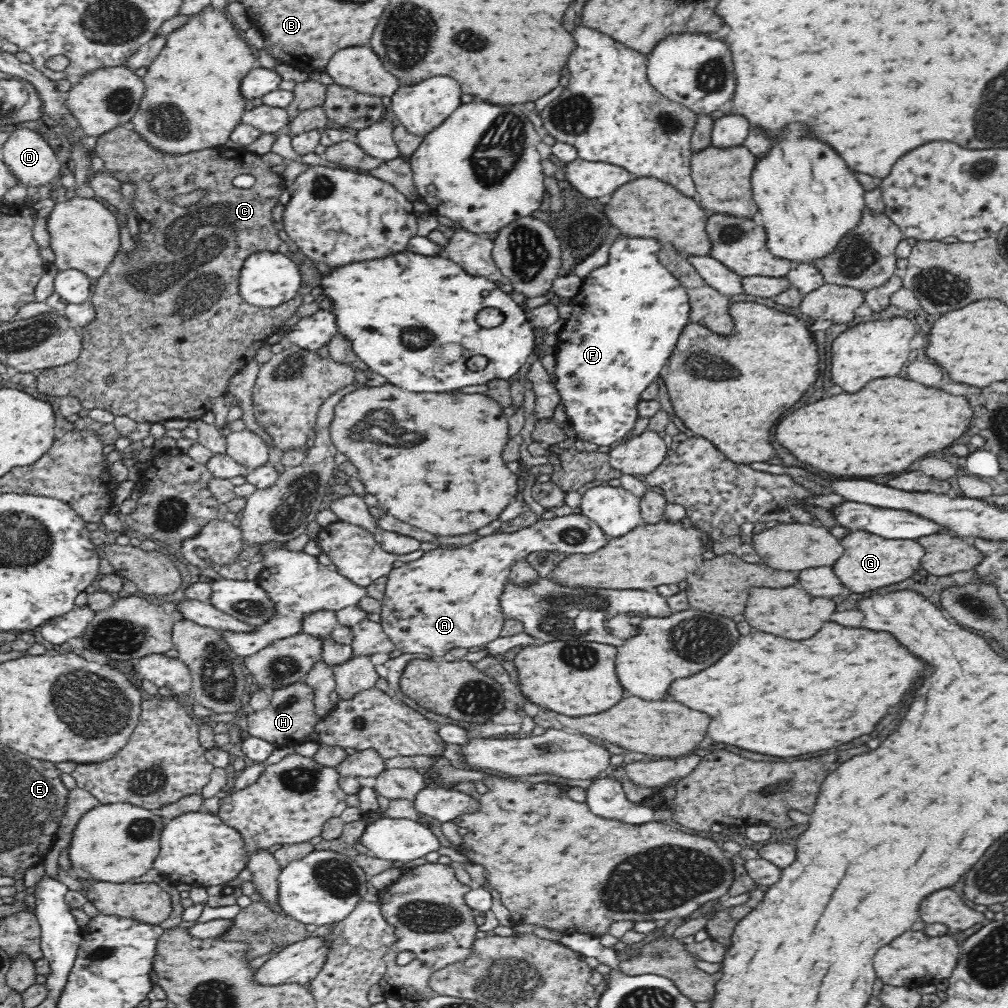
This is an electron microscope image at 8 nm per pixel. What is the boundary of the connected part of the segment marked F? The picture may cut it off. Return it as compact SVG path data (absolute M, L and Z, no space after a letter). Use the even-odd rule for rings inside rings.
M646 237L620 238L620 240L616 240L608 250L610 252L608 264L591 270L583 278L580 292L576 296L571 297L570 304L573 306L571 315L565 320L565 324L557 333L557 344L554 347L555 370L553 372L556 381L553 384L564 406L567 423L574 429L576 438L598 445L598 447L607 446L611 448L619 443L621 438L626 438L628 434L633 432L635 423L639 419L638 403L641 402L642 392L645 392L646 388L649 388L650 384L655 383L658 379L660 370L664 368L664 365L668 364L670 355L673 354L674 348L676 348L682 329L689 323L690 303L688 302L688 295L680 282L676 280L676 277L672 276L672 273L664 268L658 260L657 254L660 246L661 243L656 241L656 239L647 239Z

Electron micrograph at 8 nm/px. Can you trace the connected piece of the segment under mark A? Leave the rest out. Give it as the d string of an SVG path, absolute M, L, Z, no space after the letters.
M568 514L545 520L540 517L535 524L512 534L501 532L479 537L470 544L455 549L426 551L421 557L405 560L405 564L393 568L386 576L386 586L380 604L380 624L390 641L402 653L423 658L441 659L452 649L468 650L484 648L500 637L507 618L500 606L500 599L513 564L525 559L531 552L562 552L567 555L587 555L600 550L610 538L585 515Z

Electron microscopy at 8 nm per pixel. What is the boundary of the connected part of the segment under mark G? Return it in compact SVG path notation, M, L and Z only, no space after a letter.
M862 530L848 534L841 539L841 543L844 556L834 564L834 572L838 574L844 586L848 586L852 592L858 592L858 594L910 578L921 568L921 560L925 555L925 548L919 541L882 538Z

